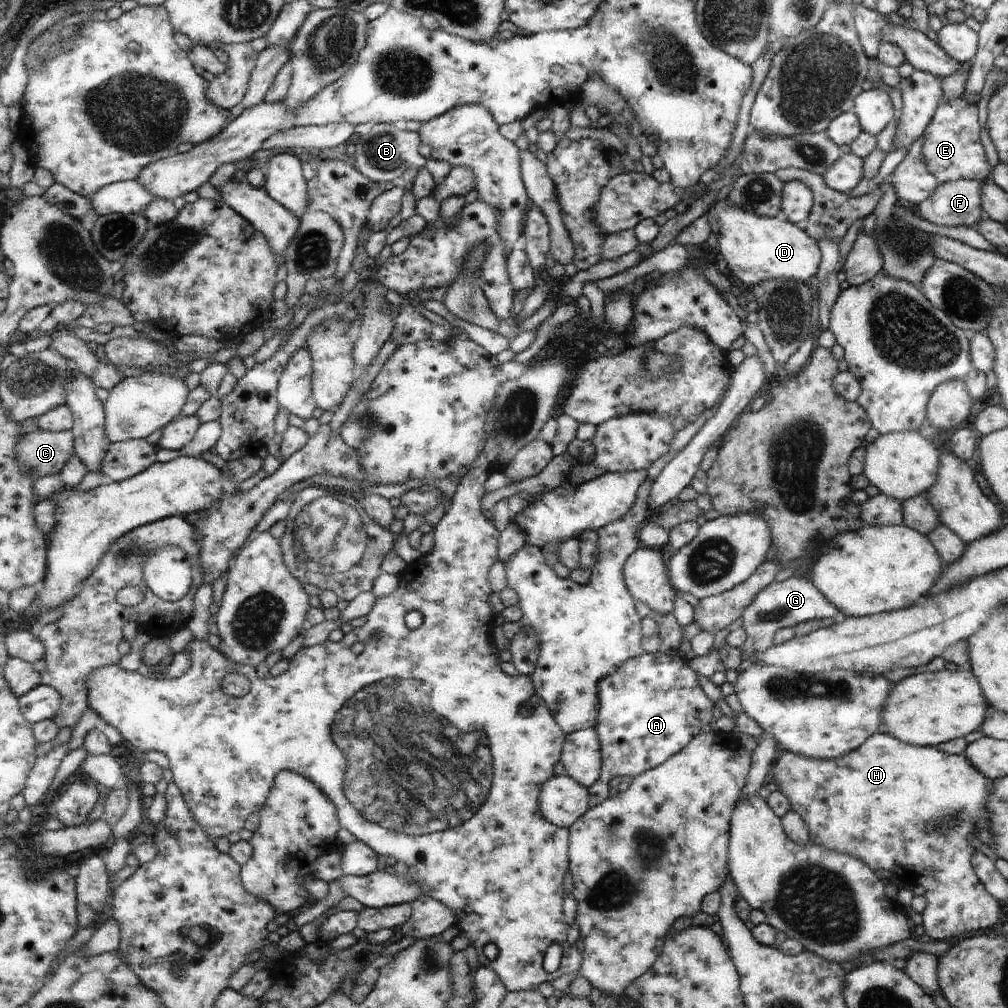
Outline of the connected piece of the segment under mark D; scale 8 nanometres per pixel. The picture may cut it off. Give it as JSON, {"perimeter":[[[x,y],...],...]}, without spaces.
{"perimeter":[[[723,198],[723,200],[717,200],[707,210],[705,219],[717,237],[717,254],[720,254],[726,262],[729,273],[749,289],[765,280],[791,280],[791,282],[809,286],[810,279],[816,276],[820,264],[820,251],[817,244],[803,232],[801,226],[791,224],[785,220],[785,216],[763,218],[763,216],[757,216],[752,209],[733,206]]]}

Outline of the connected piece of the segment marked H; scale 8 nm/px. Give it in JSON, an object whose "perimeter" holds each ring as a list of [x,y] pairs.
{"perimeter":[[[881,732],[867,738],[857,750],[847,752],[845,756],[833,760],[809,760],[809,758],[791,754],[791,752],[778,753],[775,762],[771,766],[769,780],[773,780],[777,784],[777,790],[787,798],[791,806],[790,810],[797,812],[797,816],[805,822],[810,843],[829,848],[829,850],[835,850],[835,852],[845,852],[845,854],[865,862],[875,874],[885,870],[885,872],[891,872],[903,884],[913,885],[913,887],[921,886],[925,890],[923,894],[926,901],[925,909],[920,913],[921,920],[923,920],[922,926],[925,930],[924,939],[947,941],[948,938],[961,936],[963,932],[987,930],[997,923],[999,907],[1001,906],[985,892],[983,886],[979,883],[973,871],[973,866],[970,865],[970,856],[973,856],[975,849],[969,845],[970,839],[975,838],[973,828],[980,828],[980,830],[989,828],[987,822],[981,823],[980,814],[985,812],[985,804],[987,804],[985,800],[987,800],[989,790],[993,788],[995,782],[985,778],[981,772],[977,772],[969,764],[969,760],[965,760],[965,756],[947,755],[929,746],[910,746],[905,742],[901,742],[901,740],[897,740],[897,738],[893,738],[893,736]]]}

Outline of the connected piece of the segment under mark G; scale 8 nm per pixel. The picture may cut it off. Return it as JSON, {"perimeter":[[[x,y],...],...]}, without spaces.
{"perimeter":[[[792,576],[787,580],[781,580],[779,583],[773,580],[741,612],[741,625],[745,630],[746,637],[745,642],[741,644],[739,649],[743,664],[753,663],[755,652],[761,652],[767,646],[771,646],[773,634],[777,631],[777,628],[794,628],[797,624],[803,622],[826,617],[834,618],[838,613],[841,612],[837,608],[833,608],[833,604],[829,604],[829,600],[825,600],[825,596],[822,596],[821,592],[818,592],[811,582],[805,580],[805,578]]]}

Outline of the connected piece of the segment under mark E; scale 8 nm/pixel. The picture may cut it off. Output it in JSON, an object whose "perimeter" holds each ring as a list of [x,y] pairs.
{"perimeter":[[[958,97],[955,100],[939,100],[929,124],[923,132],[922,158],[925,169],[939,182],[960,179],[983,182],[990,173],[985,152],[980,144],[977,123],[977,108]]]}

